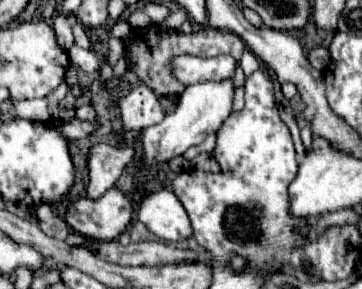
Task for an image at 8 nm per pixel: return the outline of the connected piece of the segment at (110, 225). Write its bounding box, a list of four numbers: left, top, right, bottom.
[66,187,132,241]

